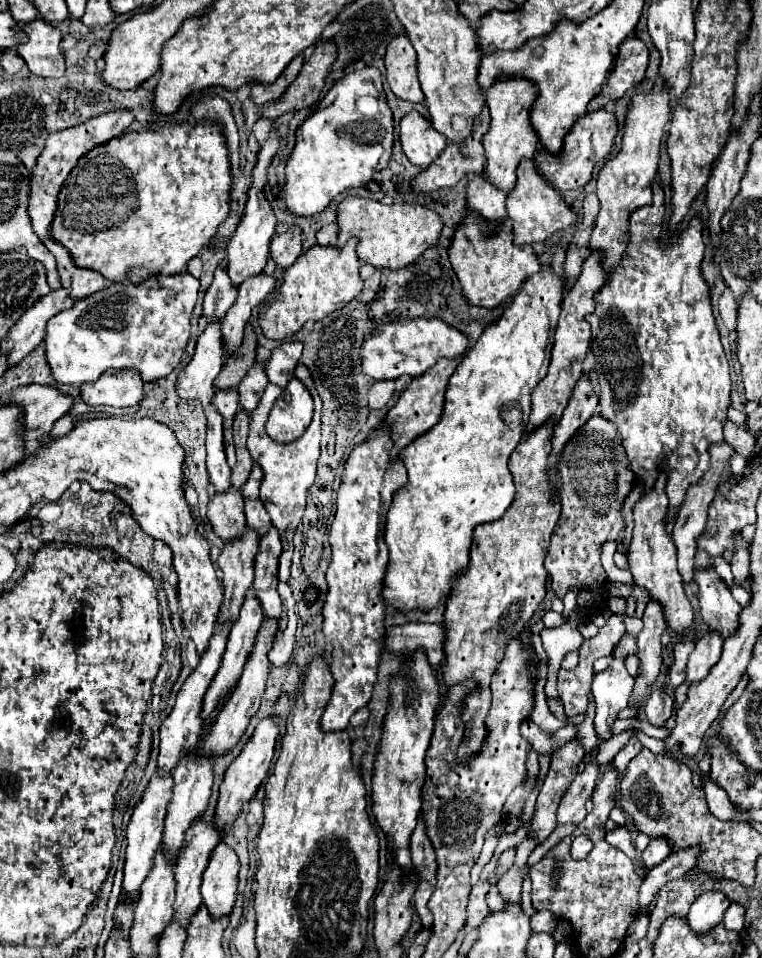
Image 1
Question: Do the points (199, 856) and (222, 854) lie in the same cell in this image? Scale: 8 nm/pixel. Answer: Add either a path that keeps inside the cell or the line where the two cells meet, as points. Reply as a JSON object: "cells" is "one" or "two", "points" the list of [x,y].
{"cells":"two","points":[[202,904],[200,892],[202,876],[209,864],[209,857],[213,849],[217,847],[222,838]]}

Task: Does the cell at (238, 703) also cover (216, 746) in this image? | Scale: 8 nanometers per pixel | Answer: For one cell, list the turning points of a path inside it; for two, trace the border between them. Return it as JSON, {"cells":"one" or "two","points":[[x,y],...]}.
{"cells":"one","points":[[224,723]]}

